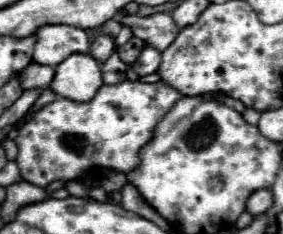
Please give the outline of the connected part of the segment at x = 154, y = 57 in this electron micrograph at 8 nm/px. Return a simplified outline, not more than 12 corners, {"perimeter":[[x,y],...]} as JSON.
{"perimeter":[[152,46],[140,52],[132,64],[138,76],[158,70],[160,52]]}

